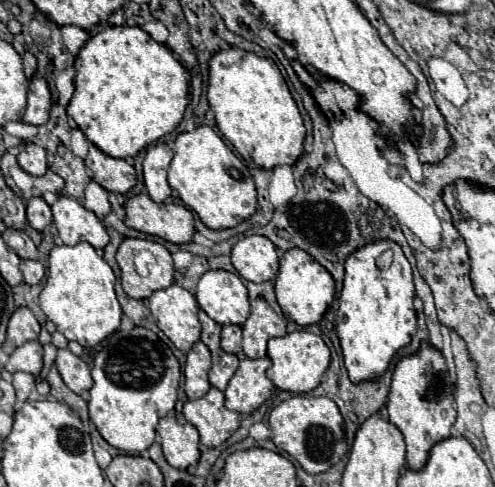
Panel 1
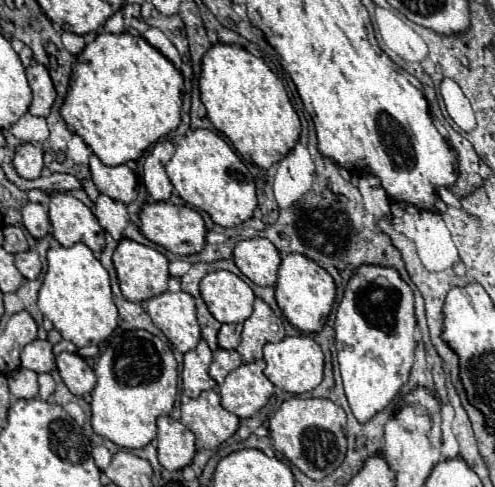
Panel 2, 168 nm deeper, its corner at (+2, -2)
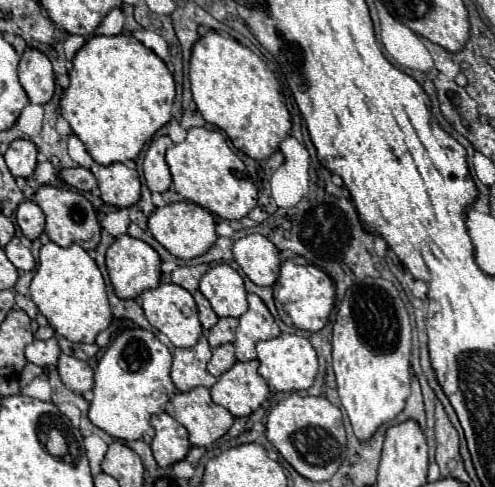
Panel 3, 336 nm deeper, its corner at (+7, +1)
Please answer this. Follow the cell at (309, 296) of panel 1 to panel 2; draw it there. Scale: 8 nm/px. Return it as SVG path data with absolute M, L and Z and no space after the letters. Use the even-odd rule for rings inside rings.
M302 254L284 256L278 270L276 302L292 326L296 326L300 332L306 332L306 334L320 332L328 320L334 298L336 298L336 284L324 268L320 268L314 260Z

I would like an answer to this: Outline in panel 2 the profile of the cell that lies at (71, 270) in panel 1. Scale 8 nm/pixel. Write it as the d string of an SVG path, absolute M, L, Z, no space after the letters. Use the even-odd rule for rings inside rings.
M84 244L48 250L48 268L38 292L38 308L52 320L64 340L70 340L80 348L100 344L118 326L118 310L112 302L108 272Z

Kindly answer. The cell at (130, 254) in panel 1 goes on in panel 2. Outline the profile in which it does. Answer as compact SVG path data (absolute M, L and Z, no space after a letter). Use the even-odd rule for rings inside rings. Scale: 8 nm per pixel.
M122 238L118 242L116 252L114 252L114 268L116 268L116 274L118 274L120 290L122 290L124 298L130 300L130 302L144 302L152 296L166 292L166 286L168 286L168 280L170 280L168 258L162 252L158 252L150 246Z

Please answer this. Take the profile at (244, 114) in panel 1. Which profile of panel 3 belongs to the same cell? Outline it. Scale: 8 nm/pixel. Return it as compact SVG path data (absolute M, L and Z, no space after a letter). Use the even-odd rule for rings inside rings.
M209 31L193 45L189 77L193 101L203 119L225 131L235 149L251 159L267 159L291 133L291 115L281 101L277 77L241 43Z

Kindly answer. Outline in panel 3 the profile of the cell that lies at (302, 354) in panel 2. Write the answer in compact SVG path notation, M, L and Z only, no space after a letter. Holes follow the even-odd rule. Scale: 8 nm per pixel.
M281 333L275 339L257 343L257 359L259 359L259 375L267 381L269 387L277 391L305 391L313 385L317 375L317 353L307 337Z

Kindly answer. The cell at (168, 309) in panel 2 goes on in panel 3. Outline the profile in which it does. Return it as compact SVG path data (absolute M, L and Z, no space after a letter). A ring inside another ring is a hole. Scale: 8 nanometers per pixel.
M170 282L161 283L161 285L155 287L155 289L147 289L147 291L141 295L141 307L143 307L149 323L151 323L159 333L163 333L173 347L189 349L189 347L193 347L193 345L197 343L199 333L201 333L203 327L196 313L196 304L193 296L189 291L185 291L183 287L179 287L179 285ZM184 307L189 307L193 313L191 313L191 315L184 315Z

